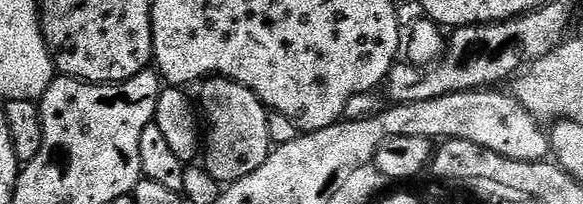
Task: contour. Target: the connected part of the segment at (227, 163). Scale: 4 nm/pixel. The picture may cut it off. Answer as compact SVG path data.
M211 76L198 87L198 105L203 105L201 114L207 117L205 124L205 168L220 184L230 184L257 172L271 155L273 143L269 136L268 109L249 88L227 78Z

